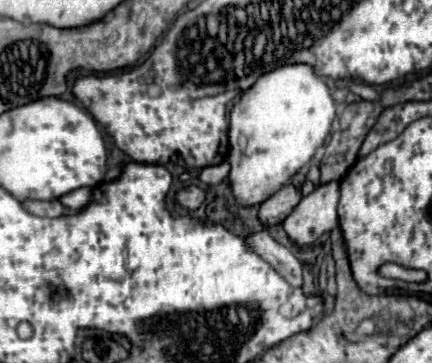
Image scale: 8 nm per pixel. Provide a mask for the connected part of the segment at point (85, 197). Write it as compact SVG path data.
M80 187L80 189L74 189L74 191L66 193L66 195L62 195L58 201L60 201L64 207L72 209L72 211L84 209L84 207L88 205L88 201L90 201L90 187Z

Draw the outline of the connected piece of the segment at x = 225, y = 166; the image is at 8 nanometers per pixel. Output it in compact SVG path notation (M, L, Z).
M224 161L220 165L212 165L212 167L204 167L200 173L198 173L198 179L206 185L218 185L222 181L226 181L228 177L228 171L230 171L230 163Z

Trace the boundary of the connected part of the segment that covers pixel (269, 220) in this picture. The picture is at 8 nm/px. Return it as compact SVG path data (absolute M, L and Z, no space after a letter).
M286 185L274 195L270 195L266 201L260 203L258 207L258 219L264 225L278 225L282 223L290 211L296 207L296 203L302 199L300 191L294 185Z

